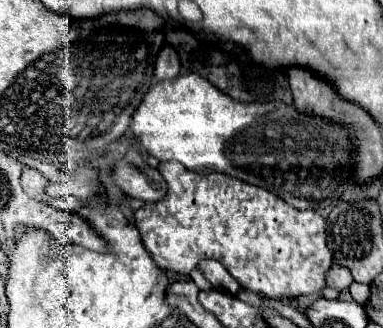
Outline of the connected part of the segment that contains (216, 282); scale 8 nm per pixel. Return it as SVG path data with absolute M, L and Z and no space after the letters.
M203 261L199 263L199 269L205 273L205 277L209 279L209 283L215 287L215 289L221 289L221 291L229 291L229 293L239 293L239 283L237 279L217 261Z

